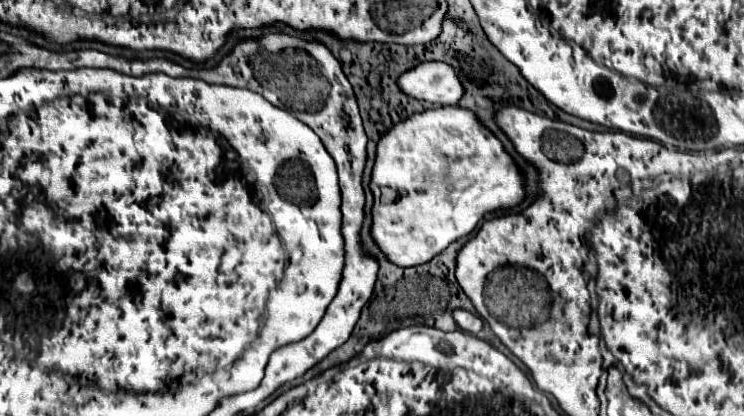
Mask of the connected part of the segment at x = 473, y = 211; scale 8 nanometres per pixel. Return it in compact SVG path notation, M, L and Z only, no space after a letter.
M436 107L436 109L426 109L422 113L414 113L406 119L402 119L400 123L392 125L378 141L376 145L376 161L372 167L372 175L370 175L370 185L368 189L374 195L374 205L372 205L372 227L370 227L370 235L374 239L374 243L380 247L380 251L384 253L384 257L396 265L396 267L418 267L428 263L432 257L436 257L438 253L442 253L452 241L466 237L474 231L474 227L484 219L486 213L496 211L496 209L508 209L518 205L524 199L524 189L522 189L522 177L518 173L518 167L514 165L512 157L502 149L500 141L486 129L480 125L480 121L474 121L472 113L466 113L466 109L458 109L458 107Z

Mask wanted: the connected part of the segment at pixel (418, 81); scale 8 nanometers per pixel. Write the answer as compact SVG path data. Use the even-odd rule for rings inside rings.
M418 63L398 77L398 89L418 101L456 105L462 97L462 85L458 85L456 73L450 65L442 63Z

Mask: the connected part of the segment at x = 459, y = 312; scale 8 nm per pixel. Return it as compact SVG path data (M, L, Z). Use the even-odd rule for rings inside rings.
M454 309L452 311L452 319L454 319L454 323L458 325L460 331L476 335L482 329L482 319L472 315L472 313L468 313L466 309Z

